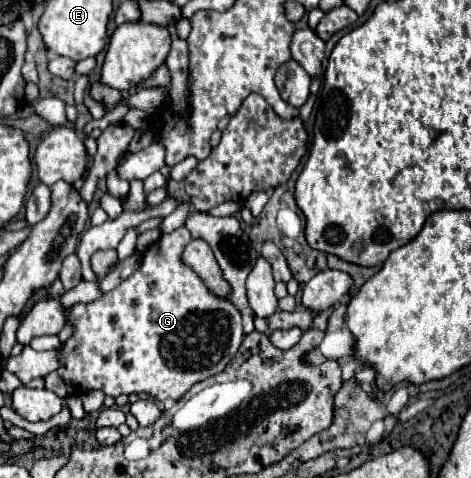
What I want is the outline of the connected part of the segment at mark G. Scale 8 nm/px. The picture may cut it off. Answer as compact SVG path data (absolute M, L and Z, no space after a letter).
M185 226L163 234L143 252L139 268L117 288L95 302L73 304L69 308L67 320L75 332L59 348L59 368L45 376L47 390L55 392L59 398L101 390L113 398L135 392L149 394L161 402L167 398L179 400L195 382L219 374L231 362L245 336L241 328L241 312L229 300L217 298L205 286L203 278L181 260L189 240L191 234Z

